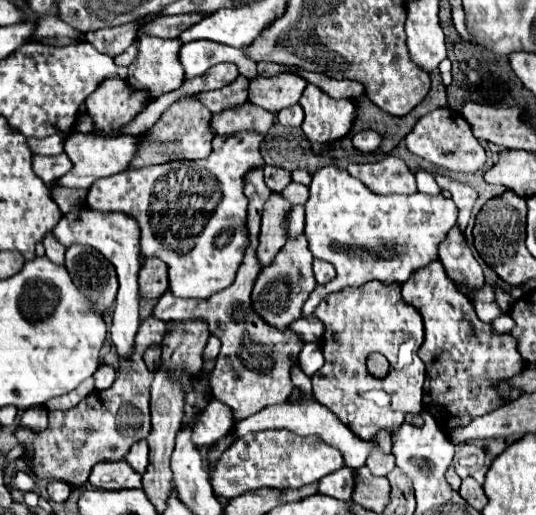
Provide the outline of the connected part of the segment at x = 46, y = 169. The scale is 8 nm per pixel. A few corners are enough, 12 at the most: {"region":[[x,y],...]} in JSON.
{"region":[[67,153],[33,157],[33,171],[51,185],[73,163]]}

